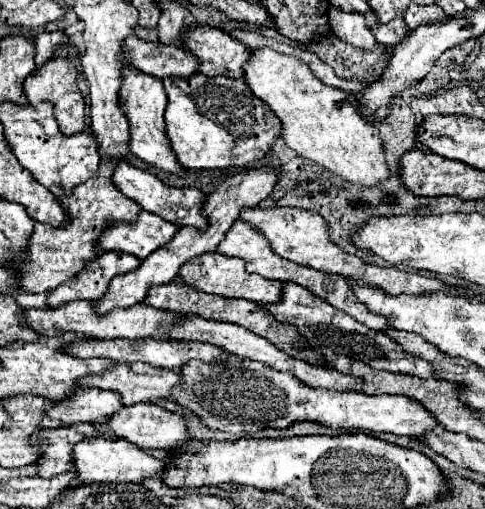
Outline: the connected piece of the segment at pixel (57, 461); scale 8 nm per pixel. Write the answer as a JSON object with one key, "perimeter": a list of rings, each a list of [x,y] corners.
{"perimeter":[[[79,423],[77,427],[73,425],[73,427],[59,427],[59,429],[43,429],[39,435],[35,435],[33,441],[41,443],[41,447],[43,447],[43,439],[45,439],[45,453],[37,461],[39,463],[39,477],[53,477],[53,475],[59,475],[59,473],[73,471],[73,465],[75,465],[75,461],[71,457],[73,447],[77,445],[77,441],[91,439],[91,437],[99,437],[95,425],[91,425],[91,423]]]}

